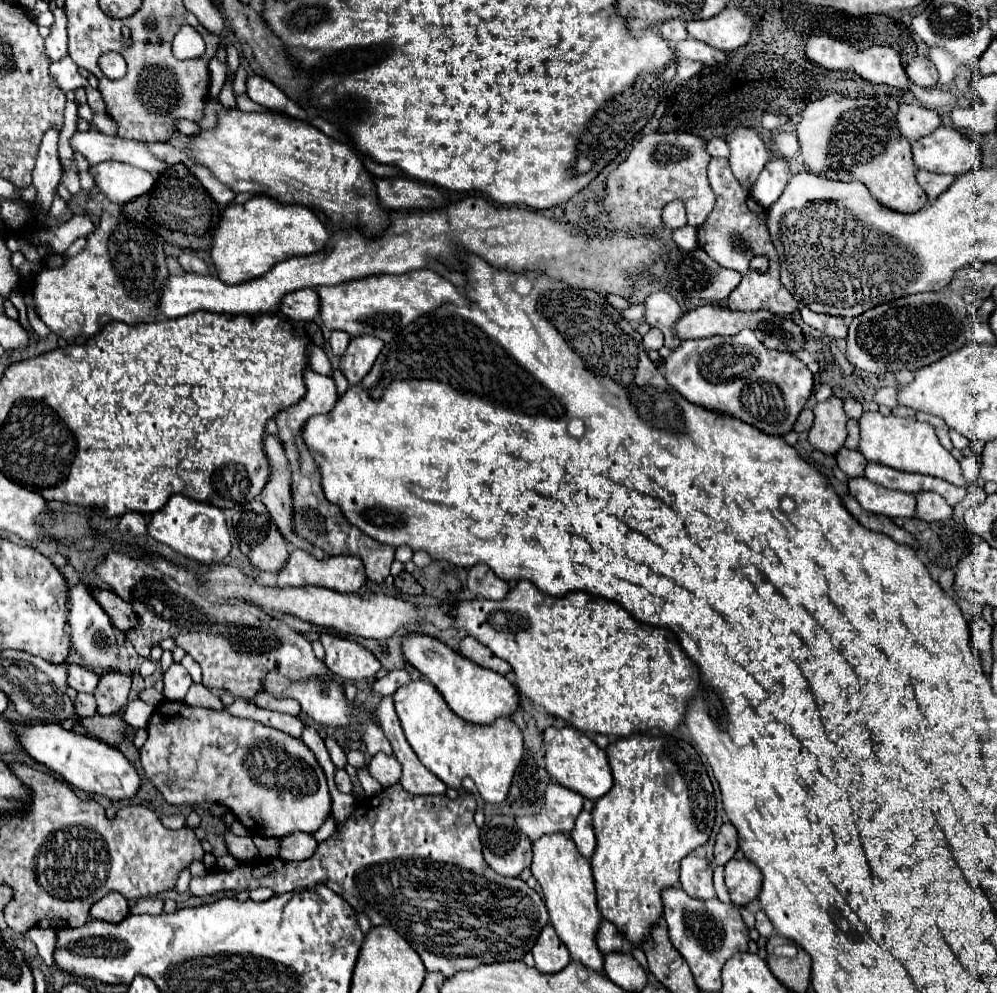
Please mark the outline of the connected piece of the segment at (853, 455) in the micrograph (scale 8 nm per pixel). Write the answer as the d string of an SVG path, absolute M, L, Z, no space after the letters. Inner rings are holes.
M840 449L836 453L836 463L848 477L862 477L868 461L858 449Z

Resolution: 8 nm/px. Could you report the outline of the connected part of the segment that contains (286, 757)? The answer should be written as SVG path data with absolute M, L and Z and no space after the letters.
M162 701L148 721L148 741L140 749L146 777L170 805L218 803L228 807L236 819L260 837L284 837L294 831L314 833L330 815L330 793L326 775L314 753L284 731L266 727L258 721L240 719L226 711L190 707L182 701Z

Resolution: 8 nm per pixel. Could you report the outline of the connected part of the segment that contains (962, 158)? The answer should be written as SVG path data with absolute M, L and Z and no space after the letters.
M938 127L934 133L912 143L918 169L930 173L962 175L980 165L980 147L956 129Z

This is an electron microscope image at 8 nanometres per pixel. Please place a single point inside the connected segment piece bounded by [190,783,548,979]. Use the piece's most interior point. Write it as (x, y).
(411, 862)

